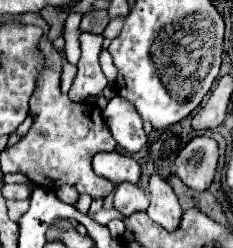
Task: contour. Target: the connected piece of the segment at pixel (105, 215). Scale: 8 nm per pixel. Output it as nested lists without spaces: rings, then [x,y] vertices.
[[[101,209],[92,216],[92,219],[97,223],[106,226],[112,219],[125,220],[126,217],[115,209]]]

